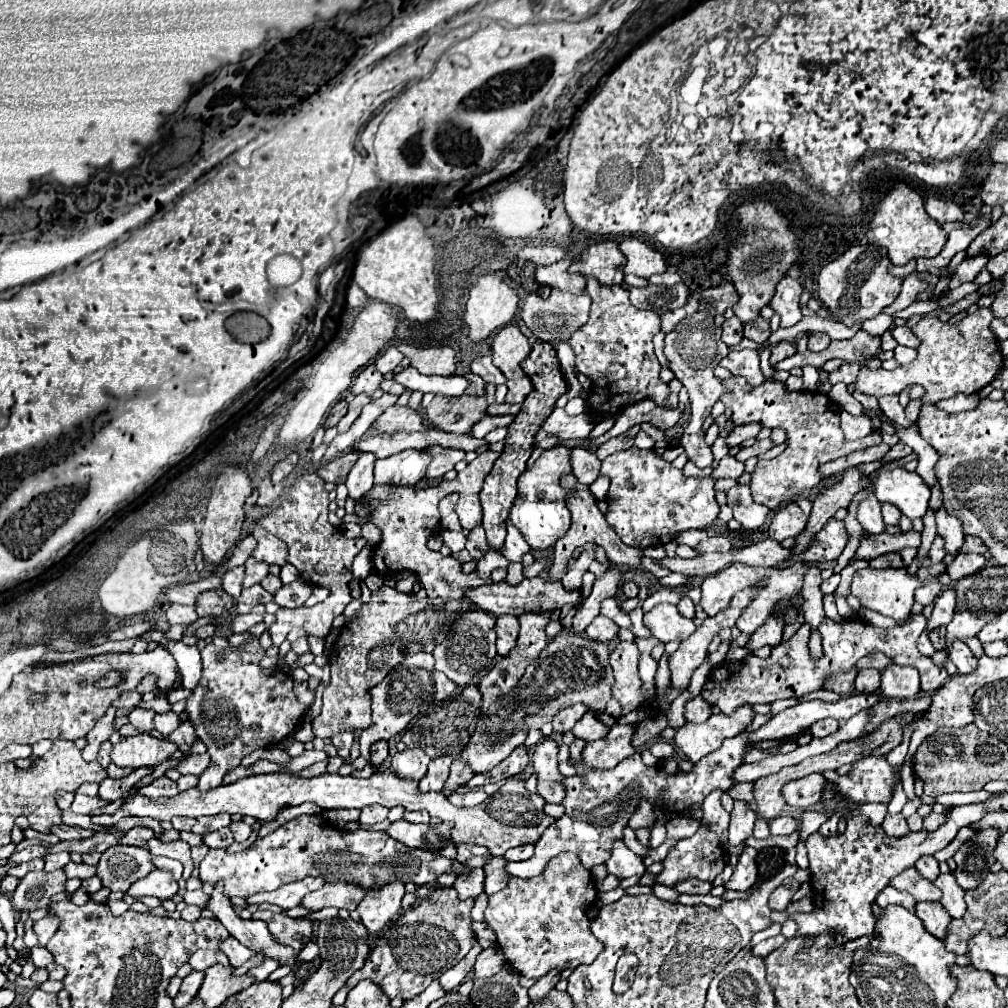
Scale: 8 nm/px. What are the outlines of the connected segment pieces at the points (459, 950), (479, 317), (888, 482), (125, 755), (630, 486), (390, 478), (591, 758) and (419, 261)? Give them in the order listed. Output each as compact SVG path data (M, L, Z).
M452 887L436 889L428 899L418 907L402 913L390 927L386 927L374 943L362 969L346 981L346 985L334 995L332 1003L342 1005L348 991L358 985L362 979L370 979L382 987L382 991L394 999L412 999L428 987L428 977L438 979L444 971L454 967L474 945L474 929L470 919L472 899L458 899L458 893Z
M482 275L478 279L478 283L470 289L470 299L468 299L466 311L464 311L464 323L470 329L468 337L474 343L480 343L480 341L488 339L496 329L500 329L504 325L510 325L516 311L518 311L518 293L514 289L510 289L506 283L502 283L498 277Z
M902 467L882 471L874 481L874 493L880 503L896 505L908 519L922 519L928 511L930 489L918 473L910 473Z
M140 733L136 737L124 737L118 745L114 745L110 757L118 767L154 767L160 761L168 759L178 751L176 743L168 739L156 739L148 733Z
M632 447L628 451L614 453L602 461L600 475L610 479L610 489L606 495L608 513L606 521L616 529L620 539L632 547L650 547L650 545L666 545L678 533L686 529L706 529L718 517L718 503L714 499L714 479L712 477L684 477L680 469L674 469L668 461L664 461L654 449L638 449Z
M414 449L376 459L374 485L416 485L420 479L424 479L428 463L430 457Z
M634 723L614 725L604 739L592 741L592 743L588 743L584 747L582 759L590 767L598 767L598 769L616 767L622 759L626 759L626 757L636 753L636 749L632 745L634 727L636 727Z
M406 215L390 223L368 247L358 255L354 281L370 297L404 311L404 317L418 323L428 323L438 315L436 293L436 249L422 221Z

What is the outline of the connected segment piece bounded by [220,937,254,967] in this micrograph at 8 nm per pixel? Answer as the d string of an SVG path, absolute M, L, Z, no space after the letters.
M234 937L226 939L226 941L220 945L220 949L228 955L232 967L240 967L240 965L244 965L250 957L254 957L254 951L250 951L246 945L238 943L238 939L234 939Z

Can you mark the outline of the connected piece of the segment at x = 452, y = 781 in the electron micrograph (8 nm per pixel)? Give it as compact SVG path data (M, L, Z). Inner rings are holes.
M456 757L454 761L452 761L452 767L450 767L450 777L448 777L448 781L446 781L446 785L444 785L444 795L450 795L454 789L458 789L458 787L462 787L464 783L468 783L470 779L472 779L472 769L470 769L470 765L466 763L466 761L462 761L460 757Z

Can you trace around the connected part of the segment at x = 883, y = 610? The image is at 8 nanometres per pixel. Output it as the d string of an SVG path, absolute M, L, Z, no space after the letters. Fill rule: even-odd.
M866 567L866 569L854 573L850 589L852 589L852 595L858 597L858 601L862 603L864 609L878 611L880 615L886 615L886 617L896 619L898 623L904 623L910 617L916 587L922 587L922 581L910 577L906 573L906 569L872 569L872 567Z

